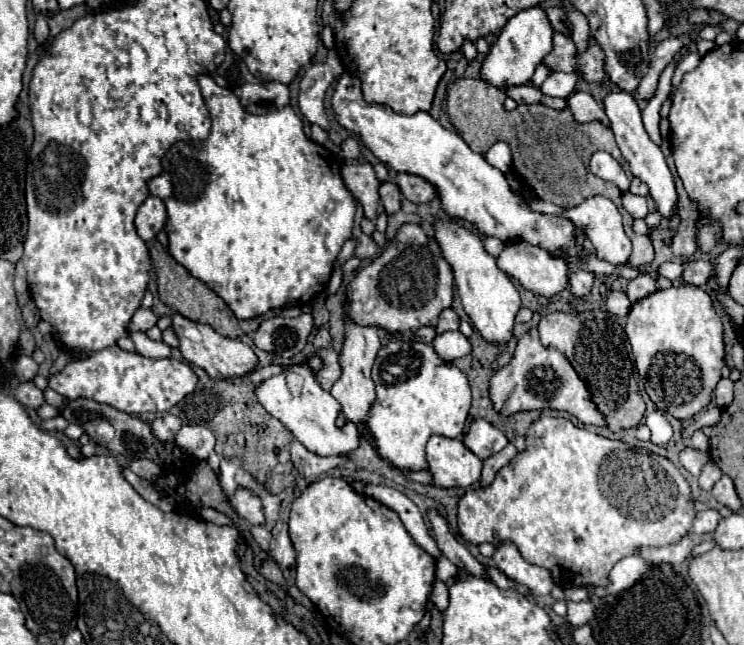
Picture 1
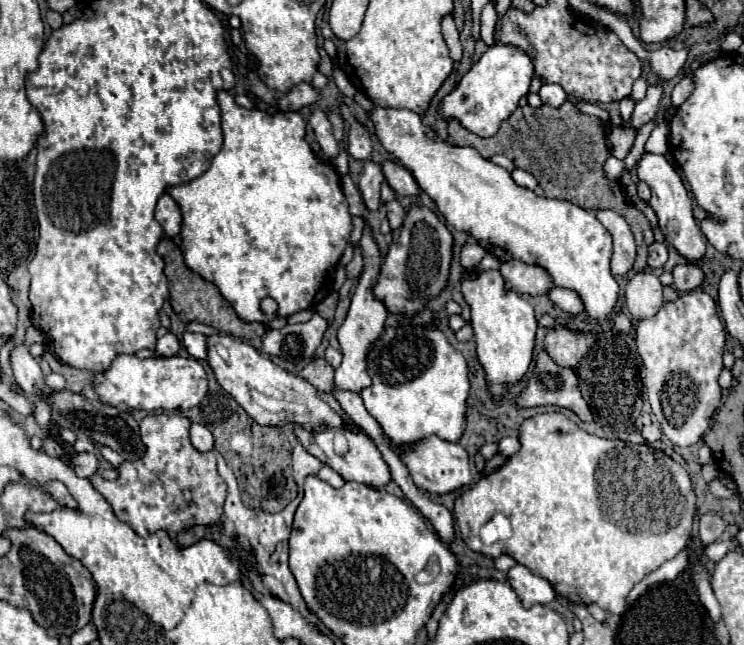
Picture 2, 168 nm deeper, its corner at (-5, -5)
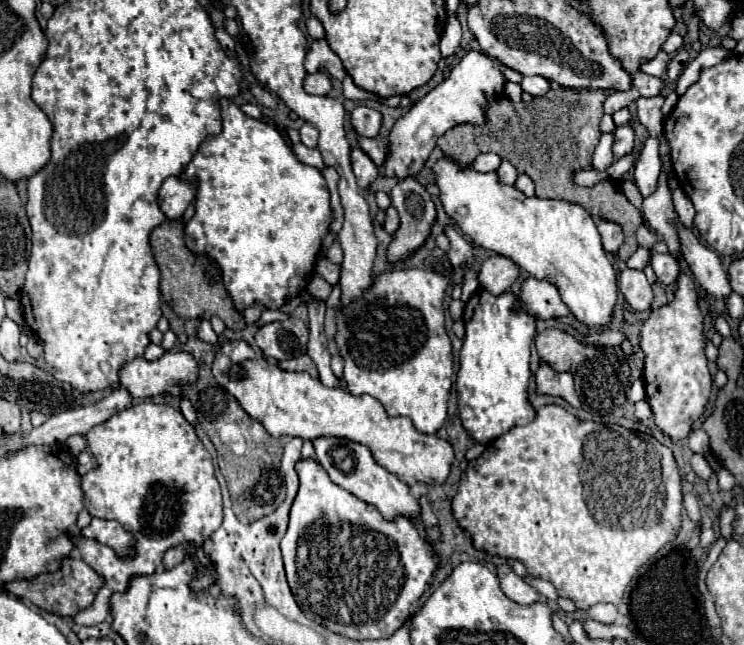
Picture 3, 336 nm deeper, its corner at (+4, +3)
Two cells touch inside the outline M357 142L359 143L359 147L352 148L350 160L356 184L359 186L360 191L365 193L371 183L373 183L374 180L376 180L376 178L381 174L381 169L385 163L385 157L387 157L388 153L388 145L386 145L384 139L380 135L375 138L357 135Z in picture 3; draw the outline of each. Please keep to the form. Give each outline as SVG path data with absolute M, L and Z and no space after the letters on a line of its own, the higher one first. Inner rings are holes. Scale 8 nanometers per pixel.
M357 135L357 142L360 149L364 150L369 155L369 158L375 162L377 167L382 169L388 153L388 145L386 145L384 139L380 135L375 138Z
M360 147L352 148L350 160L356 184L359 186L360 191L365 193L371 183L381 174L381 169Z

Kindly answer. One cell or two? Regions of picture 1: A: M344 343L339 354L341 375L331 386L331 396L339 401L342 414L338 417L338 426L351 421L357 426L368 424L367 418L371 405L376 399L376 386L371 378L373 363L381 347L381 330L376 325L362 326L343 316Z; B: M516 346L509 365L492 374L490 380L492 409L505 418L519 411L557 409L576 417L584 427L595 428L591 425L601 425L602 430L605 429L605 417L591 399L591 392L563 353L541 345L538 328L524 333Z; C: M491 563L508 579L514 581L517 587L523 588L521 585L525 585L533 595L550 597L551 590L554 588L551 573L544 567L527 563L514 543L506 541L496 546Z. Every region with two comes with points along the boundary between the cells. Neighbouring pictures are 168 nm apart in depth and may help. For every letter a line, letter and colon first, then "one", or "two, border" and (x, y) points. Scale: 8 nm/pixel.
A: one
B: one
C: one

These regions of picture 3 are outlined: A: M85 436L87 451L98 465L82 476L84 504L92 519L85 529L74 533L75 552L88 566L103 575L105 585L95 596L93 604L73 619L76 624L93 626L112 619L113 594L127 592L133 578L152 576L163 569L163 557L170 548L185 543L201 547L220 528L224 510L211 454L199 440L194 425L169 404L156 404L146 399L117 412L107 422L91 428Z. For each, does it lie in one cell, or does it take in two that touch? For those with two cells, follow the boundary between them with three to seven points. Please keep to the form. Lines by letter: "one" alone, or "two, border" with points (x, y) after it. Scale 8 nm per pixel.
A: two, border (92, 518), (114, 519), (131, 535), (131, 551), (119, 555), (106, 543), (79, 531)

